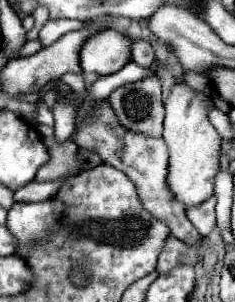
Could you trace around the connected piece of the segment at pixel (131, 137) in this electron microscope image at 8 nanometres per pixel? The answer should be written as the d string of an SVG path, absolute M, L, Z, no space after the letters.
M105 101L101 105L97 105L97 115L93 115L93 119L89 119L89 123L85 123L85 127L79 127L73 133L73 141L87 151L95 151L103 163L123 171L137 187L139 199L143 203L143 207L161 223L165 223L171 231L173 237L181 239L183 243L195 247L201 245L201 235L195 231L193 223L189 223L185 209L181 207L181 203L177 203L173 199L173 195L169 195L169 191L165 191L165 167L167 167L167 147L163 139L149 139L145 135L139 133L131 133L127 129L123 129L117 123L117 117L111 109L111 105Z

